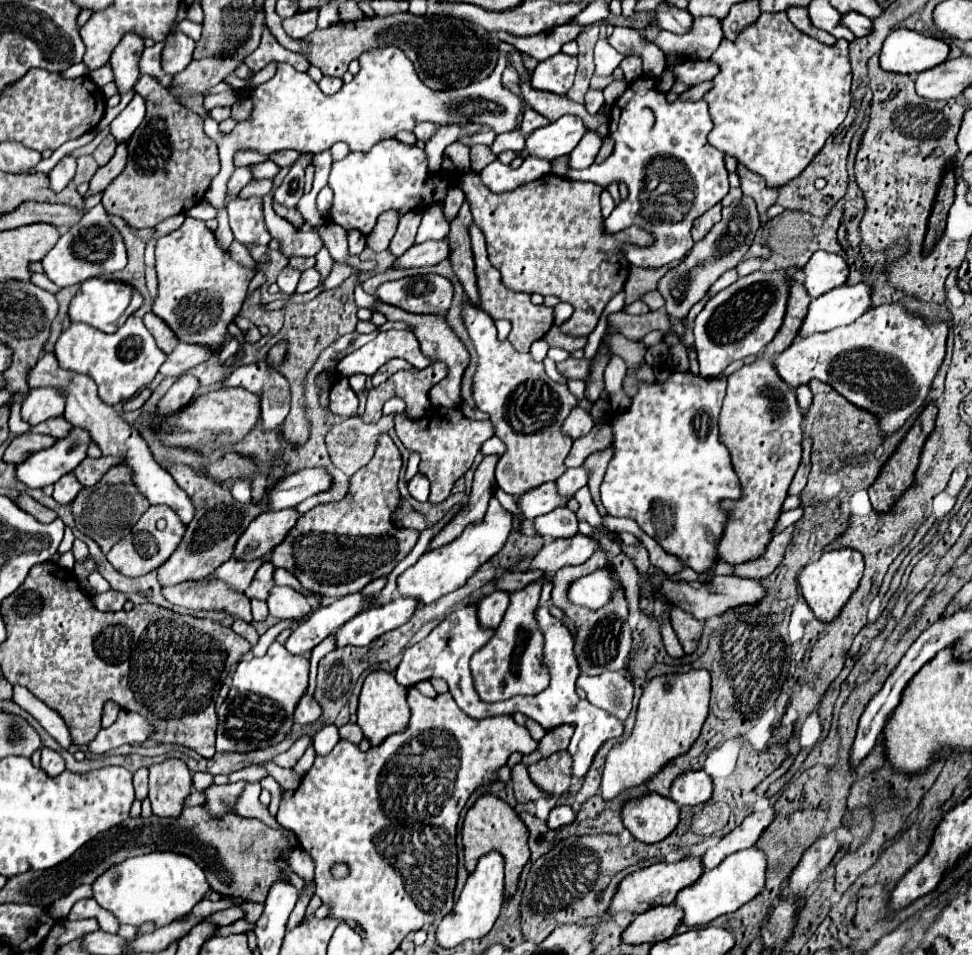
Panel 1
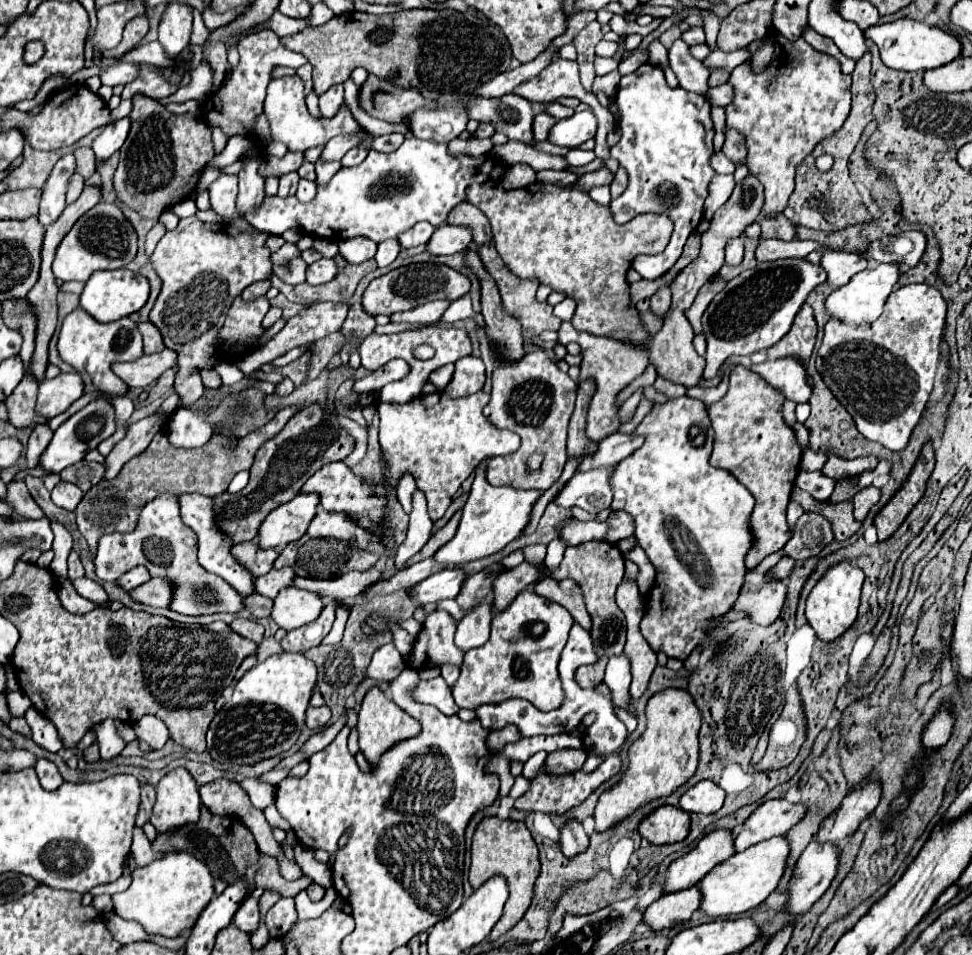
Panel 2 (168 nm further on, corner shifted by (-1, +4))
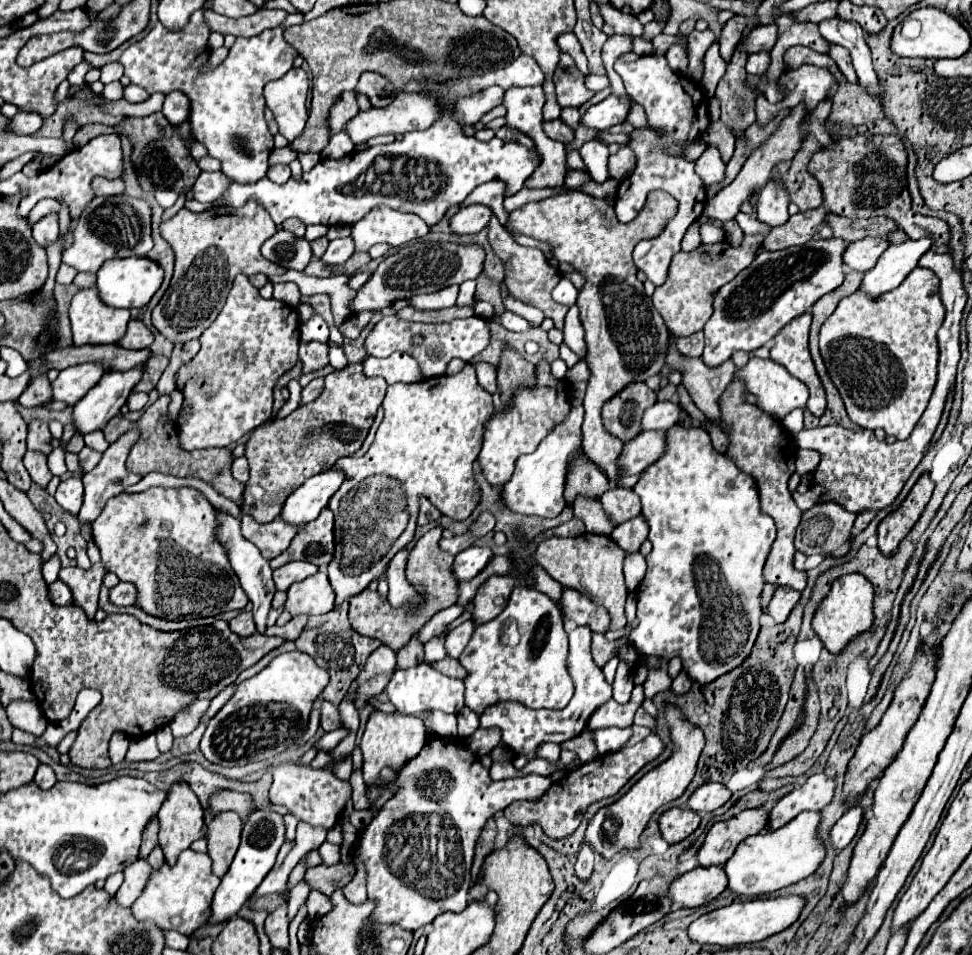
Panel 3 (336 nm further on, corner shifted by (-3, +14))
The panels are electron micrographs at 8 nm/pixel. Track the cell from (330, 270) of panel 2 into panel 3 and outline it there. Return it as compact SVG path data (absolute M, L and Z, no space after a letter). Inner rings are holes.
M336 238L330 242L326 254L322 256L324 264L342 264L354 254L354 240L352 238Z

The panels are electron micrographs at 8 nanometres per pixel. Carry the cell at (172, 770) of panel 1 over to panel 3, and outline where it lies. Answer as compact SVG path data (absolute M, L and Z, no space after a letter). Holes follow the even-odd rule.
M188 784L172 786L166 802L158 812L160 848L168 864L176 864L178 854L204 836L204 810Z

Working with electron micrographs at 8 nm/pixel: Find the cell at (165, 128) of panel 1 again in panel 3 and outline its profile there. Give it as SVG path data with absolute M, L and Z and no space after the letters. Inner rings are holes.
M158 112L146 118L128 118L116 128L120 134L126 134L134 146L132 162L142 190L156 192L160 188L168 188L176 192L188 192L194 186L202 170L196 166L194 158L186 148L186 140L192 138L188 122L184 122L180 128L172 128L168 120Z

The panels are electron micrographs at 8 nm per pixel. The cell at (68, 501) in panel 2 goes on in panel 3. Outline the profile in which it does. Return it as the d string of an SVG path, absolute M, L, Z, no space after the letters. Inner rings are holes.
M68 478L60 482L58 492L56 492L56 502L70 514L78 514L82 506L82 496L84 496L84 486L80 478Z

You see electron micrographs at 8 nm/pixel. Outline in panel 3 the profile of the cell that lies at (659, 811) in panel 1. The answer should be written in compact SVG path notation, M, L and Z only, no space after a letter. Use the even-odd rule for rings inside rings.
M670 808L660 816L660 834L668 844L682 842L698 826L700 826L700 816L688 808L686 810Z

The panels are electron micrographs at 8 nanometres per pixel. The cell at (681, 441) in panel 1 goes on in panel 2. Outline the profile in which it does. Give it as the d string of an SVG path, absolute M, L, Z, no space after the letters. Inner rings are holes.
M682 396L666 400L664 404L654 404L636 426L634 434L644 436L644 444L618 462L616 470L610 474L614 492L612 510L624 510L634 518L634 536L656 566L656 584L648 592L650 602L646 616L640 622L640 630L656 652L664 650L672 658L686 660L698 644L704 648L710 640L722 636L722 624L716 624L706 636L706 622L728 612L738 598L746 574L744 556L752 544L748 520L754 498L732 474L728 474L728 470L710 466L714 430L708 408L698 398Z

